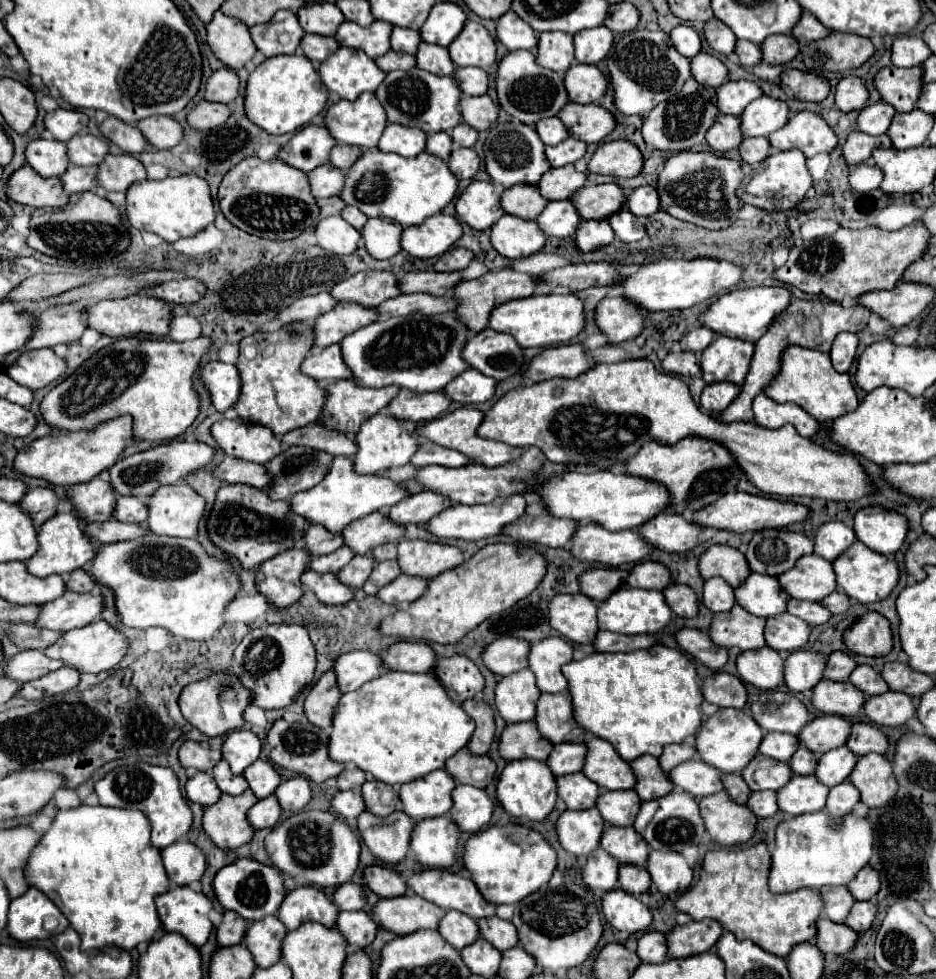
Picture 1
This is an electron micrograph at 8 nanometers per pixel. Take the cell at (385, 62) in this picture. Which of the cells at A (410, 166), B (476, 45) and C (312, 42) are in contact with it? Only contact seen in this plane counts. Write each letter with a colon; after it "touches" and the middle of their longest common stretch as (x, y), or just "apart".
A: apart
B: apart
C: apart

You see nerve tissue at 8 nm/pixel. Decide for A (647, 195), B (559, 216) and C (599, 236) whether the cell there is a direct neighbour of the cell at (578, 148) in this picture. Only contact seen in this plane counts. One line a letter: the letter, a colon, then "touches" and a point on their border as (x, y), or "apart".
A: apart
B: apart
C: apart

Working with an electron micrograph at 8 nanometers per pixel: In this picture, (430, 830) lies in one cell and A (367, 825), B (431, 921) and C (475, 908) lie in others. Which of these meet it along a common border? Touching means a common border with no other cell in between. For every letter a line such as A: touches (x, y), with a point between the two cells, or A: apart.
A: touches (410, 838)
B: apart
C: touches (434, 867)

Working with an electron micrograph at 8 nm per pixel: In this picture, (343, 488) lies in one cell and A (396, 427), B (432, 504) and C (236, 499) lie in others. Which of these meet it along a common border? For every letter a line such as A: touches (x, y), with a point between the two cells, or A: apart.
A: touches (358, 471)
B: touches (397, 502)
C: touches (297, 513)

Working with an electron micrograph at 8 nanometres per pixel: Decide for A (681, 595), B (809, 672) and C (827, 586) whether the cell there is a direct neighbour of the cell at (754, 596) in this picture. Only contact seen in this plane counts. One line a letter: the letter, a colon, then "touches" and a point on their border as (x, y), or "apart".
A: apart
B: apart
C: touches (781, 589)

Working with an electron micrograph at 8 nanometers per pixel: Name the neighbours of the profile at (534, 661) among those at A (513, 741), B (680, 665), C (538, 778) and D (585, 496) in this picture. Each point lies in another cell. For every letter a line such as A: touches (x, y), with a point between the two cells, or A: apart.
A: apart
B: touches (563, 673)
C: apart
D: apart

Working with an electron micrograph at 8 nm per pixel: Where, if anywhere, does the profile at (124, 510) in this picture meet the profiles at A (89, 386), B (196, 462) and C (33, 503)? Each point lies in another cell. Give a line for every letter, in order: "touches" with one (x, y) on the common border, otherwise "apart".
A: apart
B: touches (132, 496)
C: apart

